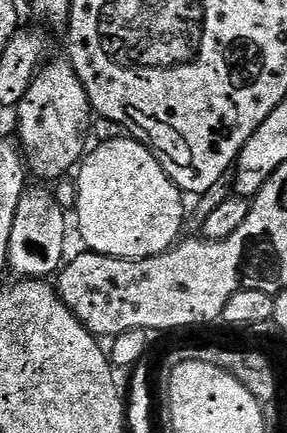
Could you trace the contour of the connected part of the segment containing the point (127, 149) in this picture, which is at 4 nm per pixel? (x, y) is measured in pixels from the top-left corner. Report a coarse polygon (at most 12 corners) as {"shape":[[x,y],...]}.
{"shape":[[101,141],[78,166],[88,250],[167,252],[185,194],[146,145]]}

